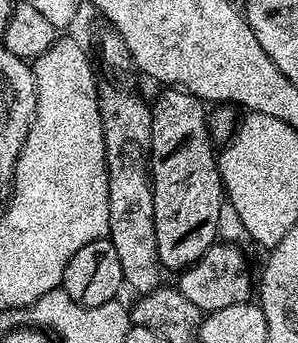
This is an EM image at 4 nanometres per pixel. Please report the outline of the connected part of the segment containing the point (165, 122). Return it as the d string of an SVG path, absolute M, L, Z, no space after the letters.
M165 88L157 99L152 99L151 109L151 181L153 183L153 228L157 258L166 271L180 272L192 266L218 241L216 224L219 206L223 199L219 158L213 149L206 122L207 110L201 99L185 90Z

